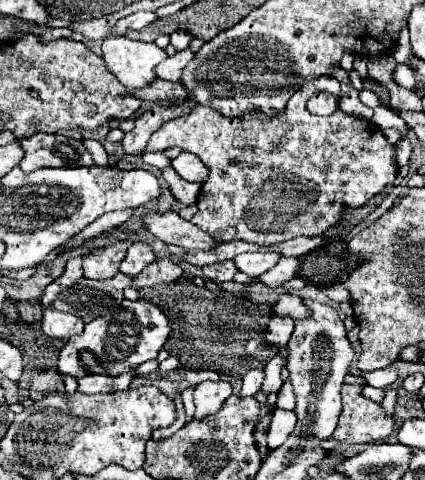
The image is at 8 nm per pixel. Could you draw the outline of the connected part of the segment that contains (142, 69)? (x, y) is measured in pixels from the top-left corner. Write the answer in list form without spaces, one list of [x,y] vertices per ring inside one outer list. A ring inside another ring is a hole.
[[[108,35],[102,41],[102,59],[126,89],[140,89],[154,81],[154,67],[164,57],[168,55],[156,43],[132,41],[124,35]]]

